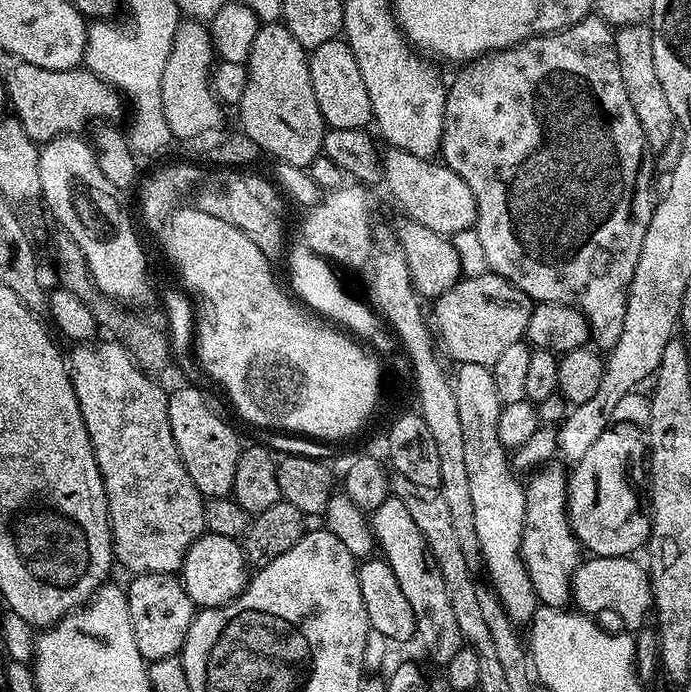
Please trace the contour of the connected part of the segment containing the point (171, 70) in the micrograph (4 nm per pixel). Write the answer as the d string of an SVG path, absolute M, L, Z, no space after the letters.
M191 18L185 19L174 34L173 48L166 60L162 76L162 108L169 123L171 135L183 142L194 138L194 134L214 131L225 123L222 105L212 91L212 70L214 49L212 33L203 23Z

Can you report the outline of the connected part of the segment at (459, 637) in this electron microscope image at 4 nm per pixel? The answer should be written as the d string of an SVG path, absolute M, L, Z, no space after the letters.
M391 494L382 502L382 506L371 509L370 523L379 555L387 560L390 570L394 570L398 577L398 586L402 586L404 597L414 609L415 639L420 640L421 646L440 666L447 666L450 658L458 654L465 639L454 619L450 597L446 595L446 582L442 582L442 570L438 570L438 562L434 562L434 554L430 554L430 546L426 538L422 538L422 530L418 530L414 518L410 518L410 510L406 510L404 503Z

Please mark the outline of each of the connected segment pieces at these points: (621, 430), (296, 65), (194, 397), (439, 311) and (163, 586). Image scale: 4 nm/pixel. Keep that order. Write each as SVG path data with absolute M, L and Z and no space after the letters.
M621 424L619 426L609 427L608 431L602 434L602 438L594 441L594 446L582 454L582 458L575 461L568 478L568 521L572 527L572 533L576 535L576 541L580 544L585 553L592 556L632 556L636 551L643 549L648 543L648 535L652 529L652 513L649 505L646 503L646 440L639 431L634 430L631 424Z
M282 22L261 23L258 34L254 38L254 46L248 59L248 81L246 94L242 94L238 105L240 124L244 135L248 136L261 153L273 156L273 161L299 168L308 168L322 154L326 125L322 118L322 110L318 110L318 98L314 98L314 86L310 82L308 69L309 53L290 34L290 30Z
M185 386L168 398L170 426L178 454L201 496L228 496L234 486L234 470L242 451L236 432L216 412L207 408L208 400L196 388Z
M483 271L478 273L477 276L465 275L453 288L446 290L446 294L435 297L436 309L433 310L432 314L430 312L431 319L432 316L436 319L436 326L434 322L435 335L438 340L438 335L440 335L445 350L456 359L455 363L457 365L487 364L490 366L509 346L521 343L525 339L528 330L530 314L534 307L532 299L496 272Z
M142 572L131 579L126 584L126 591L138 654L142 654L146 662L177 655L184 647L194 615L194 605L190 594L186 594L183 580L170 572Z

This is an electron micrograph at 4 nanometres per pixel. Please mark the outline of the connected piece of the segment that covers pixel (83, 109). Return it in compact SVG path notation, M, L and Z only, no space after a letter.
M23 62L13 63L13 68L8 72L6 87L8 90L8 102L11 111L20 119L20 125L30 134L30 138L37 142L53 140L55 136L70 136L83 133L83 128L93 122L116 122L126 110L125 97L115 88L98 77L92 71L83 67L70 70L46 70L42 66L34 66Z

